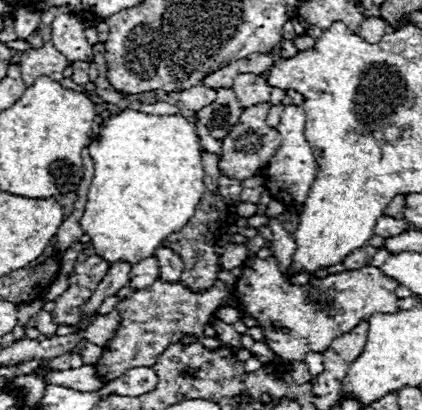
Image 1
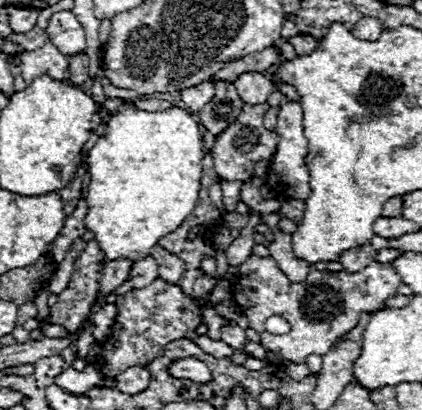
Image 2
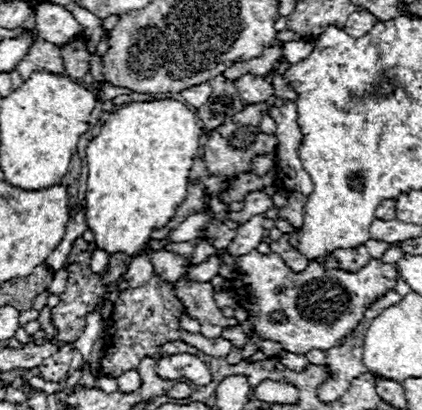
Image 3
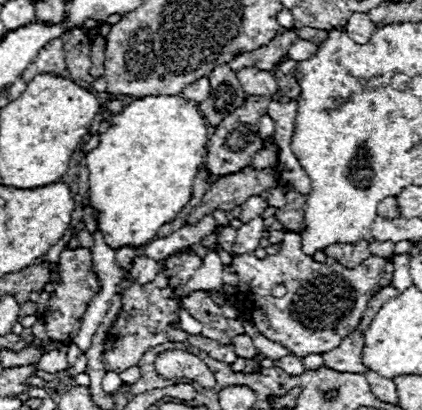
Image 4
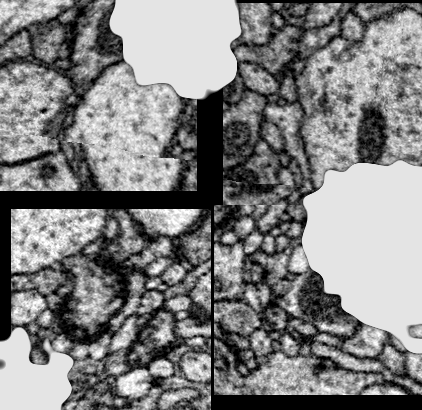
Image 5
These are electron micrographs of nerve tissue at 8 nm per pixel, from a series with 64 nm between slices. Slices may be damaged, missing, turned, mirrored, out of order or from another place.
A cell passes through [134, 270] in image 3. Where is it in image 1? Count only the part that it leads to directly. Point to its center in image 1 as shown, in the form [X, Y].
[144, 274]

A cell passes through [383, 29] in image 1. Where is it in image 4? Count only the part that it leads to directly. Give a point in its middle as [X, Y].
[360, 29]

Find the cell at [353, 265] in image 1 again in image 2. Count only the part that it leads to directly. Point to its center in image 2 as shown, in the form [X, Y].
[354, 260]

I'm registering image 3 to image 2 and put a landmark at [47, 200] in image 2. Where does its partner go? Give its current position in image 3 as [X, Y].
[50, 199]

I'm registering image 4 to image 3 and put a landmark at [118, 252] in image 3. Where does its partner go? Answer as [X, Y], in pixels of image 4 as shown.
[123, 251]

